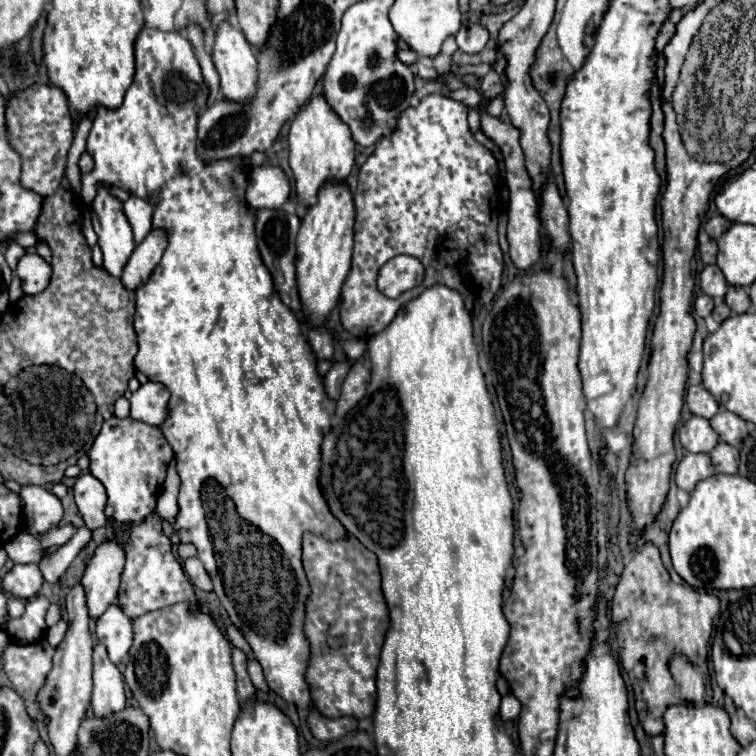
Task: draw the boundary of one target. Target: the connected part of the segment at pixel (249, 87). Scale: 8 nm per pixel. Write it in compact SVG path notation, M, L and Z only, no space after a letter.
M222 20L214 28L214 48L212 48L212 62L216 72L220 74L220 86L224 96L228 100L250 100L252 92L256 92L256 52L246 40L244 32L230 24L228 20Z

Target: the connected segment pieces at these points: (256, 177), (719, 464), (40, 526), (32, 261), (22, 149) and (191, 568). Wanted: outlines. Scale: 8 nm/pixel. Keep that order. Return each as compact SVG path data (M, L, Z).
M258 166L250 170L246 202L252 208L280 208L290 194L290 182L278 166Z
M718 442L718 446L710 452L710 458L712 458L712 464L718 474L736 474L738 472L740 454L734 446Z
M24 486L20 498L24 504L24 530L28 534L44 534L62 520L62 502L50 490L42 486Z
M28 252L18 260L16 276L22 280L24 294L40 294L50 282L52 268L44 262L44 258Z
M34 84L14 96L6 108L10 144L22 154L20 184L40 196L50 196L62 182L66 152L70 150L74 126L68 110L66 96L56 86Z
M188 558L184 560L184 572L190 576L192 584L204 592L212 592L212 580L208 576L208 572L204 570L204 566L200 564L198 558Z

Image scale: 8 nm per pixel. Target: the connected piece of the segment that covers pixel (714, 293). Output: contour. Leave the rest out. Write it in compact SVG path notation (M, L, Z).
M716 264L706 266L702 270L702 274L700 274L700 288L710 298L724 298L726 290L728 290L728 282L724 280L724 274L720 272L720 268Z

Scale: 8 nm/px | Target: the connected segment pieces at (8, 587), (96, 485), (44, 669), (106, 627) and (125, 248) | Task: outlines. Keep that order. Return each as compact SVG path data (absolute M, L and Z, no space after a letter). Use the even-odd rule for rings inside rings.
M16 564L4 578L2 578L2 588L14 598L24 598L28 600L42 588L42 574L38 564Z
M80 474L74 484L74 500L80 508L80 514L84 518L86 528L96 530L106 524L106 492L100 480L96 480L92 474Z
M38 640L34 644L10 642L2 656L4 672L14 690L24 698L32 720L44 720L44 716L40 716L40 706L36 704L36 692L52 668L52 652L54 648L46 640Z
M116 604L96 620L96 638L106 646L108 656L114 664L124 660L132 646L132 622L120 612Z
M102 186L98 188L98 196L92 204L94 212L94 232L98 234L98 244L104 252L104 268L120 278L136 242L132 238L132 228L128 228L128 220L120 208L120 202L110 196Z

